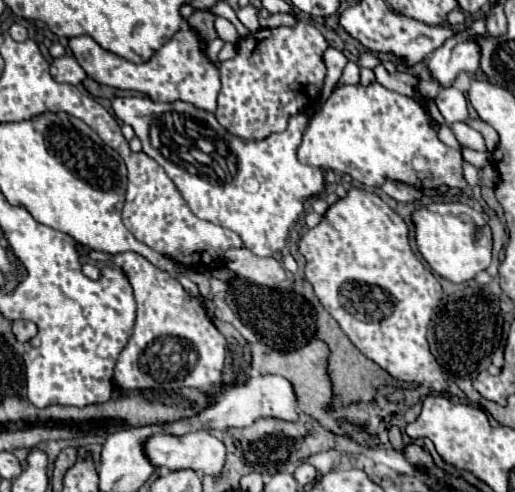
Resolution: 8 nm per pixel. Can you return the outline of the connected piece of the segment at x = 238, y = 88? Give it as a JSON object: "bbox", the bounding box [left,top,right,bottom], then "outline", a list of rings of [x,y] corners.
{"bbox":[216,20,328,140],"outline":[[[298,20],[292,28],[262,28],[246,38],[238,40],[238,54],[236,58],[224,62],[220,66],[222,76],[222,90],[218,94],[218,110],[216,120],[232,134],[244,140],[252,138],[266,138],[272,132],[284,130],[288,126],[288,118],[296,114],[296,110],[306,110],[314,104],[322,90],[326,66],[322,62],[322,52],[328,48],[324,36],[310,24]]]}

